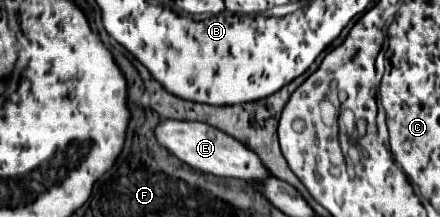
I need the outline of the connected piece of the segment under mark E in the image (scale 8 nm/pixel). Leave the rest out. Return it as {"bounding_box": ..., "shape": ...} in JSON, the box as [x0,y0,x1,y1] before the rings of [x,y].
{"bounding_box":[154,119,268,183],"shape":[[[160,119],[160,123],[156,125],[154,135],[156,135],[158,145],[166,147],[172,155],[182,159],[182,163],[190,165],[192,169],[212,173],[212,175],[218,175],[218,177],[238,177],[238,179],[244,179],[248,183],[252,183],[254,179],[268,177],[268,169],[260,163],[256,153],[252,153],[248,147],[244,147],[234,137],[222,133],[220,129],[210,127],[208,123]]]}

